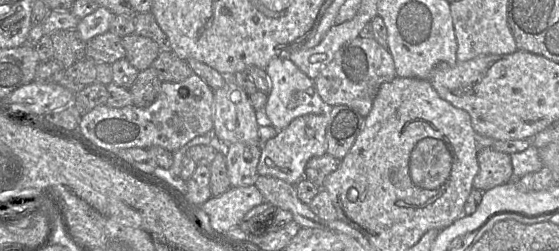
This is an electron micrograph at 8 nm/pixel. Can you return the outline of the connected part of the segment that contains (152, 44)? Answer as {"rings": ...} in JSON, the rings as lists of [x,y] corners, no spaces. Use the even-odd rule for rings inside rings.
{"rings":[[[134,33],[124,36],[122,44],[125,58],[139,72],[151,67],[161,51],[160,46],[151,38]]]}

